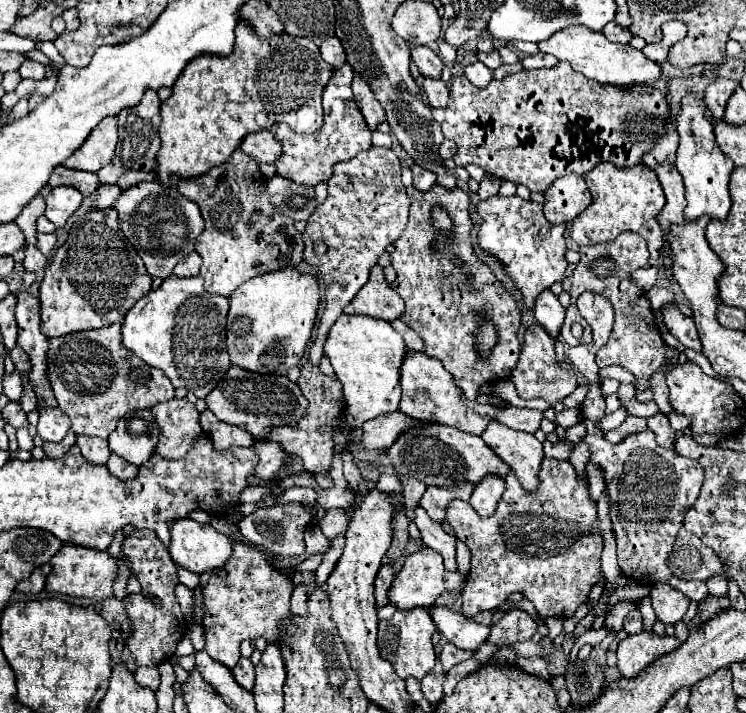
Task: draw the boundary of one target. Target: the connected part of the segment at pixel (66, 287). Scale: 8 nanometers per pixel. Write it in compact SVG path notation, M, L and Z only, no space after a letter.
M113 208L79 216L63 246L55 250L39 286L41 332L59 338L71 332L103 328L123 322L131 306L151 290L151 276L135 248L125 240Z

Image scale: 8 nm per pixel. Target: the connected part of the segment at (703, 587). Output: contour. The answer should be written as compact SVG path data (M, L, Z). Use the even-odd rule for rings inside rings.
M673 576L667 584L669 584L671 588L675 588L675 590L683 592L687 598L691 598L691 600L697 602L697 604L699 604L699 600L703 600L705 596L709 596L707 584L705 584L705 582L699 582L699 580L687 582L687 580L681 580L681 578L675 578L675 576Z

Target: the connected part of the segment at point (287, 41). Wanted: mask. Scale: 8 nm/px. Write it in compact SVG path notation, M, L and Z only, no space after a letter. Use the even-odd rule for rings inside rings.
M245 22L237 26L235 34L237 40L231 56L201 56L189 62L185 66L185 72L181 72L181 76L177 78L177 84L173 84L173 94L161 104L161 146L157 152L155 172L159 176L159 182L165 186L171 186L171 174L187 180L203 176L217 164L225 164L229 156L239 148L241 140L251 132L261 132L271 128L273 124L285 122L299 134L311 134L323 124L321 94L335 70L329 68L325 60L321 60L319 46L315 46L311 40L299 40L289 34L273 36L271 40L263 42L249 26L245 26Z

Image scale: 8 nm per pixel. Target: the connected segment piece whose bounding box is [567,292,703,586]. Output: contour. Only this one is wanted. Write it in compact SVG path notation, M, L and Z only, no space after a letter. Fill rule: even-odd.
M583 292L577 300L577 308L587 324L593 324L593 342L587 346L573 346L567 350L567 362L575 366L589 382L591 390L587 392L581 414L587 426L585 442L591 448L591 462L599 464L605 472L605 484L609 490L609 508L611 508L611 522L613 532L617 538L617 556L623 574L639 584L651 586L657 582L667 582L671 578L671 570L667 566L669 552L673 548L675 536L683 526L685 510L693 506L699 496L703 484L703 468L691 458L679 456L673 448L661 448L655 444L655 436L649 430L639 434L629 434L619 444L609 444L603 440L603 432L597 428L597 420L605 416L605 398L601 386L597 384L599 368L595 364L597 350L607 342L613 324L613 308L609 300L601 294Z

